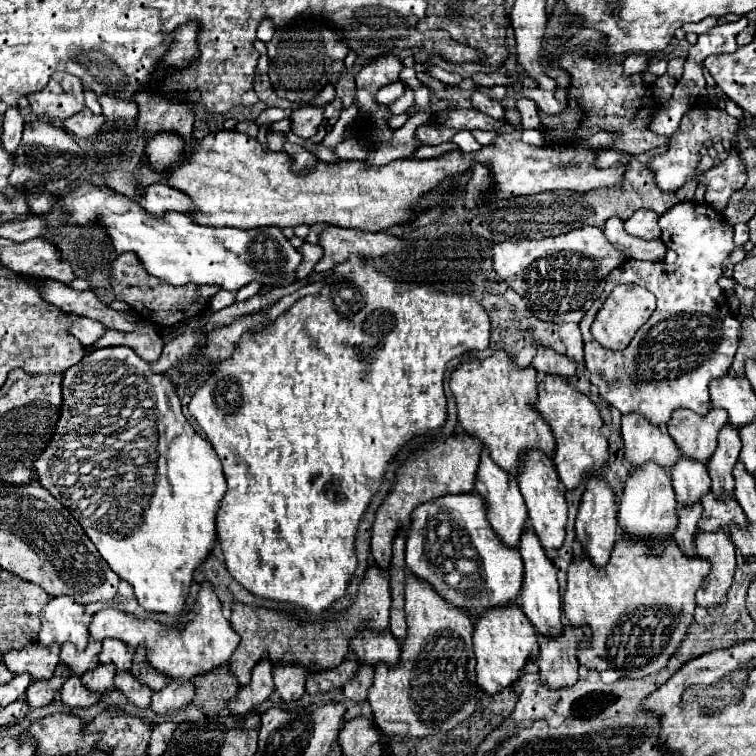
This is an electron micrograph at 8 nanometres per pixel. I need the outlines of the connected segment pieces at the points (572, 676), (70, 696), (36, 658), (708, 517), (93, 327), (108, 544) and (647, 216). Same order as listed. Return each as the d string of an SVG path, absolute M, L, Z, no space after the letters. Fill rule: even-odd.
M589 626L564 628L564 634L558 638L542 638L538 636L540 642L540 652L538 652L538 666L540 666L540 678L544 682L544 686L548 686L550 690L558 690L558 688L568 688L574 686L578 682L578 660L576 660L576 646L584 635L590 634L592 631Z
M70 676L60 690L60 700L68 708L90 708L100 700L100 694L90 694L90 690L82 686L78 676Z
M30 644L22 650L10 650L2 662L6 664L6 668L14 674L30 674L32 680L46 680L52 678L58 662L60 662L60 646L52 644L52 646L40 646Z
M708 494L706 498L702 498L702 508L704 508L704 514L698 522L700 532L728 530L732 524L736 524L738 528L748 526L748 518L734 498L720 498L718 500L712 494Z
M80 318L78 324L72 326L72 334L84 344L84 346L90 346L94 344L98 338L102 338L106 334L106 328L96 322L96 320L90 320L90 318Z
M128 346L98 348L92 354L86 354L82 358L82 362L78 362L78 366L72 366L70 370L64 372L62 394L64 394L62 396L62 414L60 414L60 422L56 426L54 438L50 440L48 450L42 452L42 456L34 464L42 486L46 490L50 490L52 496L58 502L62 502L70 510L70 514L82 524L84 532L94 542L94 546L98 548L100 556L108 562L108 566L134 588L136 600L144 610L160 612L160 614L168 614L168 616L180 616L186 596L190 594L190 586L192 586L196 568L202 562L206 562L208 554L216 546L216 536L218 536L216 534L216 514L218 514L218 506L226 492L226 482L224 482L222 466L220 466L220 460L218 460L214 448L210 446L210 442L206 442L202 436L198 436L194 432L194 428L188 424L188 420L184 418L180 398L176 394L174 384L164 374L154 374L150 370L150 364L144 362L140 356L136 356L136 352Z
M638 210L634 216L624 222L624 228L632 236L644 240L658 240L661 236L659 217L654 210Z

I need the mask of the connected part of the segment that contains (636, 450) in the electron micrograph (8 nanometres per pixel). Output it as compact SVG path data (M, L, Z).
M638 414L622 416L622 440L624 458L632 468L658 462L658 466L670 470L680 460L680 450L674 446L666 428L654 426Z

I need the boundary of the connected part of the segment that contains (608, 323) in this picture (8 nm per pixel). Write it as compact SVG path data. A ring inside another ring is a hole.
M620 284L610 292L610 296L606 298L606 302L602 304L602 308L598 310L594 322L592 322L592 336L610 350L622 350L630 344L630 340L634 338L636 330L652 316L656 308L656 298L654 294L642 286L634 284Z

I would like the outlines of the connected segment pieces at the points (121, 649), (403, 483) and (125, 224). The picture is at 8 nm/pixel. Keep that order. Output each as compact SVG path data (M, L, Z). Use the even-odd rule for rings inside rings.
M104 640L102 642L102 652L100 652L100 664L106 662L114 662L118 672L130 672L132 666L132 656L134 656L134 648L130 648L128 644L120 642L120 640Z
M454 436L448 440L438 440L432 444L426 444L424 450L418 450L412 460L408 460L398 472L396 472L396 486L392 488L392 494L384 500L384 504L376 512L374 528L372 528L372 558L378 568L382 568L384 574L390 570L392 560L392 542L396 538L398 530L408 532L408 526L412 524L412 512L416 504L424 504L428 500L446 496L446 494L472 494L476 484L476 470L480 462L482 444L470 436Z
M50 182L48 190L58 192L62 210L70 214L70 224L100 222L106 226L118 254L134 252L144 268L174 286L182 284L218 284L222 290L240 290L244 284L258 280L260 284L284 288L296 282L296 268L302 254L286 240L280 228L212 228L194 224L190 216L170 212L164 218L152 218L134 198L118 194L110 188L84 184L72 190L68 182ZM264 252L264 260L262 260Z

